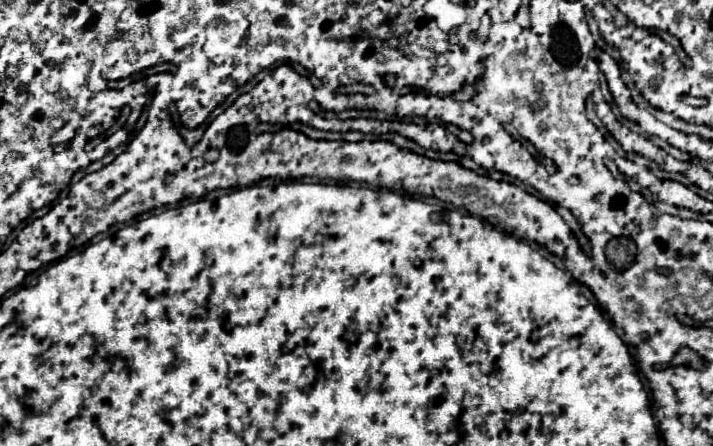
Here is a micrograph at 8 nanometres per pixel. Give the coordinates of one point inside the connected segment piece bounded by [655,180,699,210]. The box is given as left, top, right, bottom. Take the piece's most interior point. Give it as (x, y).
(679, 195)

